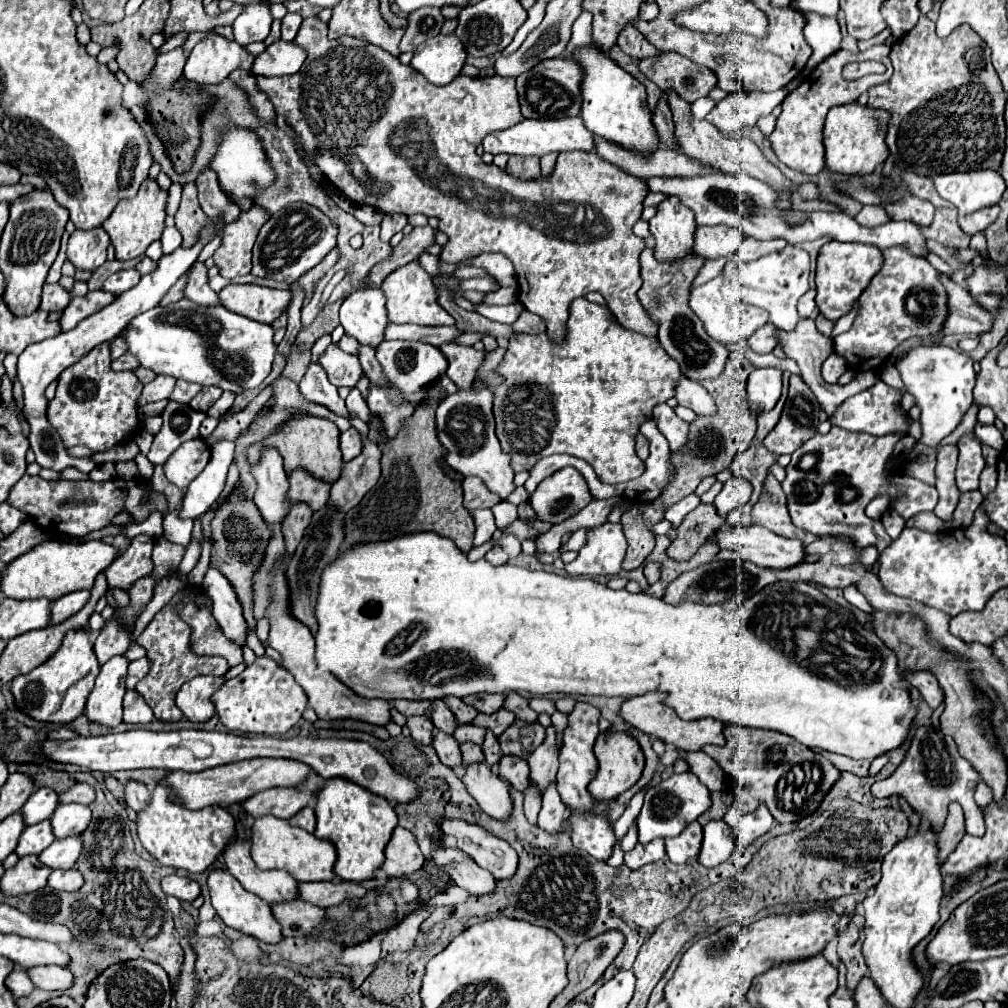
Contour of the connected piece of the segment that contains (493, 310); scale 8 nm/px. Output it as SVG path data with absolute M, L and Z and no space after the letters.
M515 302L511 306L483 306L483 304L479 304L477 312L483 314L483 316L487 316L487 318L491 318L491 320L513 324L515 318L523 312L523 306L519 302Z

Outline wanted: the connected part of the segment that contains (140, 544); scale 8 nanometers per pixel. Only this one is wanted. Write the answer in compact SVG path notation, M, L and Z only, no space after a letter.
M149 536L131 538L129 548L105 570L109 588L127 590L135 580L149 576L149 572L153 572L151 550L153 550L153 538Z

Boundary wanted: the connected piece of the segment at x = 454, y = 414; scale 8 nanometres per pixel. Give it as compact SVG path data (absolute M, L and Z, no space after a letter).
M503 348L485 352L485 358L475 372L475 380L483 384L481 390L475 384L471 384L467 390L459 388L455 394L449 394L441 400L437 408L437 430L441 444L447 448L447 464L453 470L461 472L463 476L483 478L483 482L491 492L495 492L501 500L507 500L509 494L515 490L513 470L509 466L509 456L503 454L499 446L499 440L495 436L495 420L491 416L495 400L491 388L505 382L505 376L497 372L497 368L503 364L503 356L505 356Z

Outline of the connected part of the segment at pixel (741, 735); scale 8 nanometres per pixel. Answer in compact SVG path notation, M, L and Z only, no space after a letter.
M727 724L725 736L725 746L709 744L703 748L703 752L715 758L719 766L739 782L741 788L749 790L749 794L737 794L735 806L743 814L751 812L755 806L759 806L759 802L765 802L777 822L797 822L819 806L823 794L839 778L839 770L829 760L825 760L821 754L817 758L817 754L807 746L799 746L799 742L781 732Z

